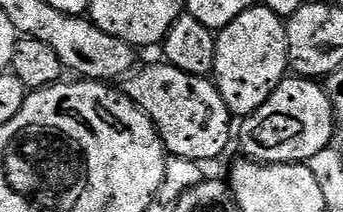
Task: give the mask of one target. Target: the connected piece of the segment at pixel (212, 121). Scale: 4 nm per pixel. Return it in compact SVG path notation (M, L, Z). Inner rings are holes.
M168 64L161 66L145 66L141 71L130 73L124 79L123 89L125 95L133 101L155 124L161 139L165 144L165 149L174 158L186 158L189 161L200 164L213 162L229 146L229 137L235 134L235 118L230 114L223 96L217 91L216 81L209 78L191 76L179 68Z

